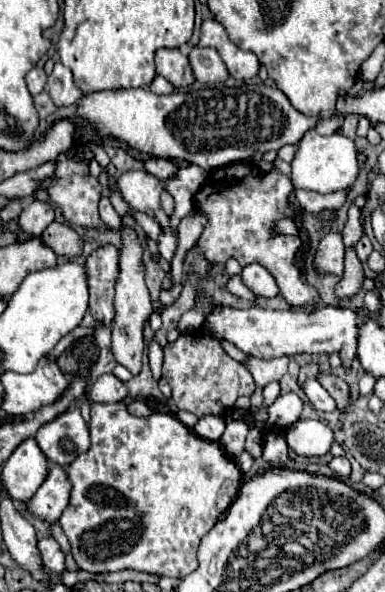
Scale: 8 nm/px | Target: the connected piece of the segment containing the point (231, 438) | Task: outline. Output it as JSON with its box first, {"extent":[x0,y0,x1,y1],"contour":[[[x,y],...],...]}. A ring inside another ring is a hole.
{"extent":[221,422,249,456],"contour":[[[227,422],[227,428],[221,436],[221,446],[229,456],[239,456],[243,452],[245,446],[245,438],[247,438],[247,430],[249,426],[245,422]]]}

